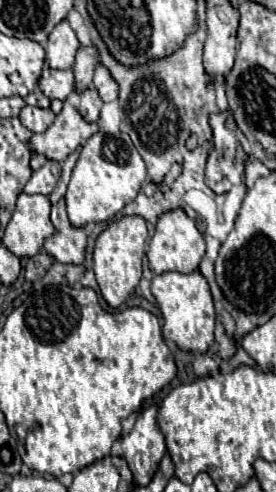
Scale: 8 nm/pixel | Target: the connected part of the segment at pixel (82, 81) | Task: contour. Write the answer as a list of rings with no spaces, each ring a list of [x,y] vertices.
[[[95,45],[79,47],[79,51],[77,51],[77,63],[75,63],[75,67],[73,67],[77,91],[83,91],[83,89],[87,89],[87,87],[91,85],[95,67],[97,67],[99,63],[101,63],[101,55],[99,55],[99,51],[97,51]]]

